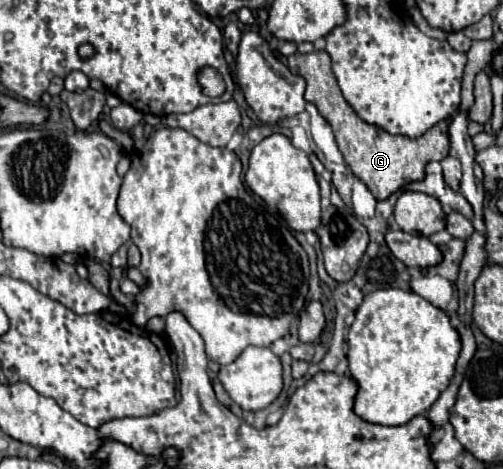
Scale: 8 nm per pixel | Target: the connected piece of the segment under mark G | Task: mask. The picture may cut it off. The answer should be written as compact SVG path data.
M316 50L312 54L294 54L288 58L288 68L292 74L298 74L306 80L306 102L314 104L318 112L326 118L330 124L336 144L344 156L344 162L352 170L356 178L360 178L368 190L372 190L376 200L386 200L390 194L400 190L404 184L410 184L414 180L422 180L424 166L432 160L440 160L448 154L448 140L446 140L446 124L440 122L434 128L430 128L420 138L406 138L406 136L394 136L388 134L376 126L370 126L362 122L356 112L350 108L350 104L344 100L334 72L330 64L330 56L324 50Z

